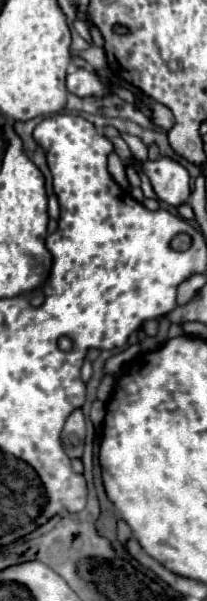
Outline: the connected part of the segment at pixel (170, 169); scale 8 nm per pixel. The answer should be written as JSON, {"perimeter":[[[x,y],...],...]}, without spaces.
{"perimeter":[[[159,157],[155,161],[143,161],[141,165],[161,201],[177,207],[189,199],[191,177],[179,161],[171,157]]]}

